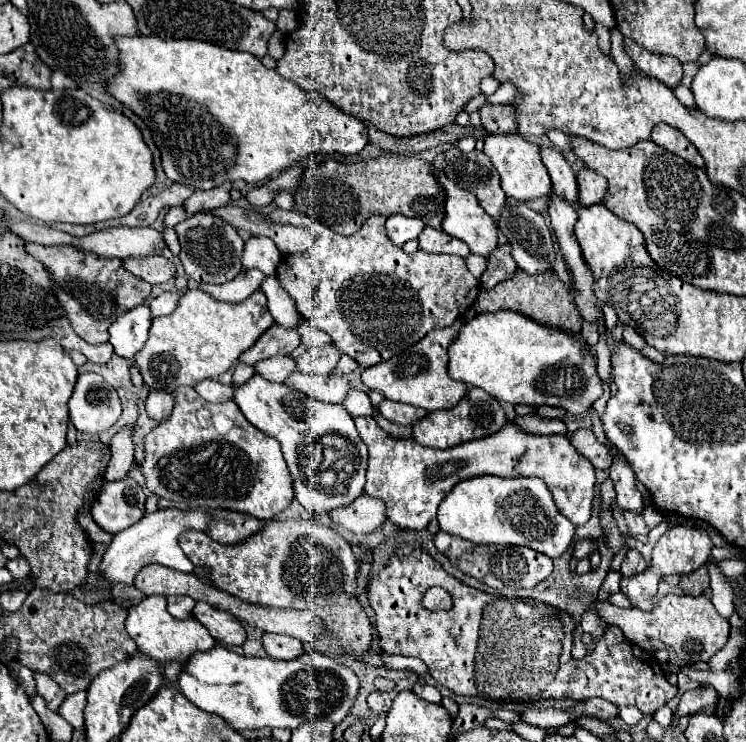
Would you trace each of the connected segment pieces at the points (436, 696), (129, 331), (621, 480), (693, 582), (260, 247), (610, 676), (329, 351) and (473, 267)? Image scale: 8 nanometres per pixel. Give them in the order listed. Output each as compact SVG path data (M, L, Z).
M415 682L413 692L415 692L419 698L425 698L425 700L435 702L435 704L441 704L441 692L439 692L435 686L431 686L431 684L421 684L421 682Z
M139 304L133 310L127 310L125 314L121 314L109 326L109 336L111 336L109 342L115 354L133 362L135 354L147 342L149 326L151 326L151 314L147 304Z
M613 458L613 466L609 468L611 482L615 486L615 504L621 510L631 510L635 514L643 512L643 498L641 492L637 490L637 480L633 470L629 470L629 464L625 458Z
M705 566L701 570L695 570L693 574L683 574L681 576L681 590L689 596L697 596L709 590L709 572Z
M251 236L245 242L241 262L243 262L243 268L257 268L261 272L275 272L277 262L281 262L281 252L277 250L277 246L271 238Z
M617 626L605 630L597 640L591 654L581 660L573 660L569 646L561 650L561 666L555 674L555 698L589 700L593 696L605 698L617 706L637 706L643 714L655 714L655 710L675 698L677 686L667 682L667 676L655 656L643 652L637 644L629 642Z
M333 346L309 348L299 360L297 366L305 374L331 374L339 362L341 352Z
M471 254L467 260L467 268L469 268L469 272L473 274L473 276L481 276L483 272L485 272L485 268L487 268L487 260L483 260L483 256L475 256L475 254Z

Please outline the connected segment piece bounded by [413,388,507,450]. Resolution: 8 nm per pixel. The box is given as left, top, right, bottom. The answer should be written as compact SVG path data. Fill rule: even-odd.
M469 388L467 394L459 400L457 406L449 408L449 410L437 410L427 414L425 418L421 418L419 422L413 424L413 438L415 442L419 442L421 446L427 448L451 448L457 446L461 442L467 440L475 440L475 438L485 438L489 434L495 434L503 424L507 422L505 412L501 408L501 404L491 398L489 394L485 394L483 390L477 388Z

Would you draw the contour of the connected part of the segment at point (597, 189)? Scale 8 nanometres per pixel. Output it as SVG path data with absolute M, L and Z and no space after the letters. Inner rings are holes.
M583 168L577 172L577 188L579 188L579 204L591 206L591 204L601 202L601 198L605 196L605 190L607 190L607 182L595 170Z

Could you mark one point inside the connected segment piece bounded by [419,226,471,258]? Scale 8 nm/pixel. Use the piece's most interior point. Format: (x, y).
(430, 240)

